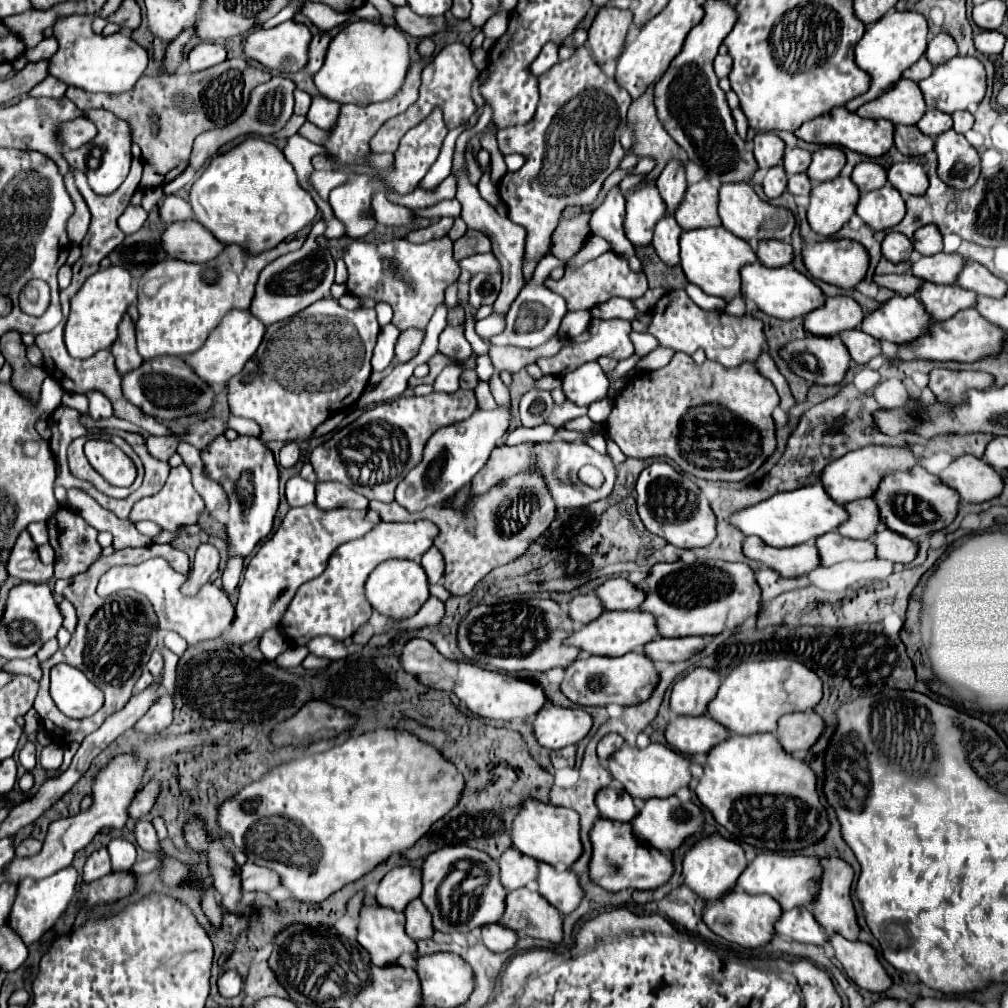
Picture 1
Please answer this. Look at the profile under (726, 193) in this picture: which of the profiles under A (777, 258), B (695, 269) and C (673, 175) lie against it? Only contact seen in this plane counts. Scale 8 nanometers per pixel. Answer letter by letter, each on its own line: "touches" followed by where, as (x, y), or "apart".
A: touches (771, 239)
B: touches (737, 235)
C: apart

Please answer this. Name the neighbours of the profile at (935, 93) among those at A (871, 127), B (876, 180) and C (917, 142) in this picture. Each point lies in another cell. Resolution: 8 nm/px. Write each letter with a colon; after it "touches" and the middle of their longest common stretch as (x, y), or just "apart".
A: apart
B: apart
C: apart

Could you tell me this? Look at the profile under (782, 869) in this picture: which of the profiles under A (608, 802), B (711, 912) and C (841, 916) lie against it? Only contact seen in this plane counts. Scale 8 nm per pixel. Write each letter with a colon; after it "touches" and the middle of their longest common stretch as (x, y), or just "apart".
A: apart
B: touches (761, 894)
C: touches (819, 881)

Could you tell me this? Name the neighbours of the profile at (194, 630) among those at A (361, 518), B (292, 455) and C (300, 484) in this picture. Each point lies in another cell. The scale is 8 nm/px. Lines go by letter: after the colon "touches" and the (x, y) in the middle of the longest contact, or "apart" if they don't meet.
A: touches (231, 622)
B: apart
C: apart

